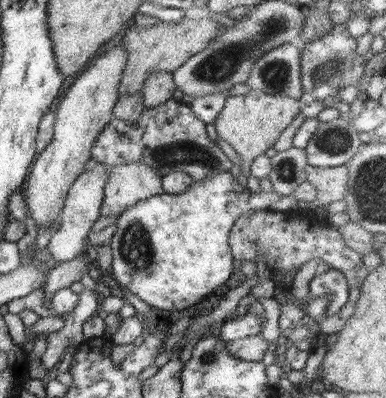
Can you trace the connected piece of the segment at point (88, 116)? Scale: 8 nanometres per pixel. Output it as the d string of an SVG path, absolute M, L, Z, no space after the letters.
M118 45L110 50L108 49L100 58L94 58L90 67L84 68L84 70L80 71L74 77L74 81L70 84L70 89L64 94L64 98L58 102L52 140L35 157L34 162L31 164L29 175L24 182L22 192L26 208L28 208L37 226L42 225L50 228L54 220L59 220L67 192L78 178L78 175L82 174L84 163L92 159L92 145L94 145L96 137L100 135L100 131L108 126L108 123L114 117L113 108L119 100L118 84L120 84L120 78L122 78L122 70L126 66L126 60L128 60L128 51L126 51L124 45Z

